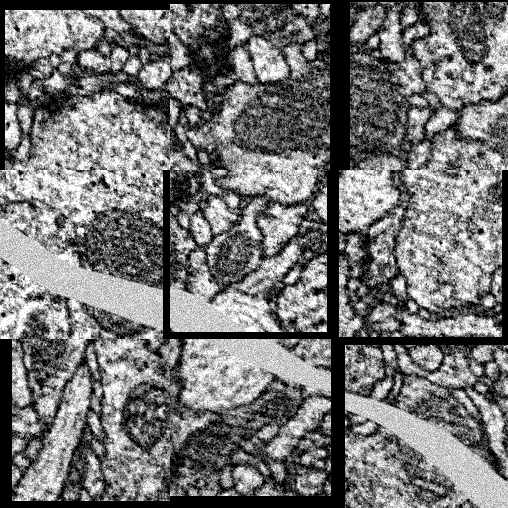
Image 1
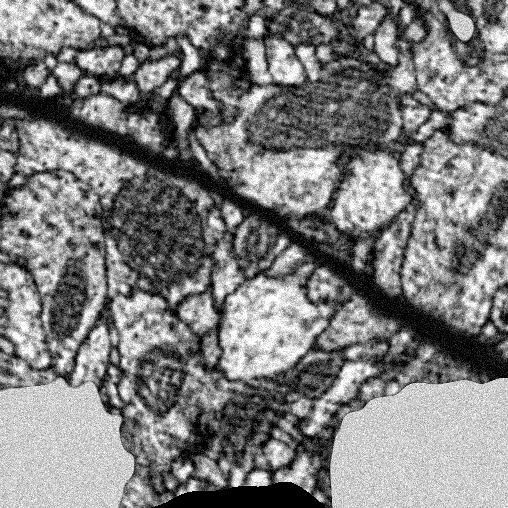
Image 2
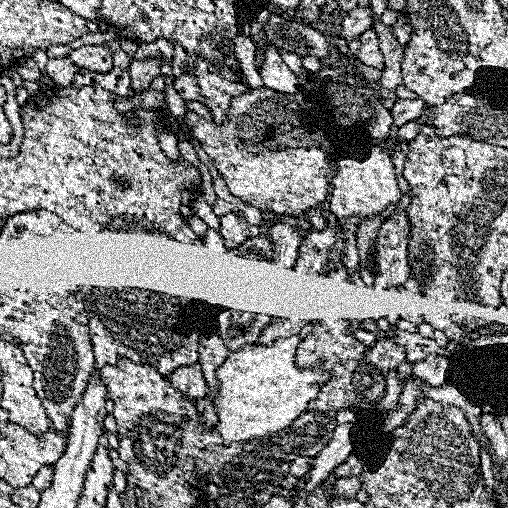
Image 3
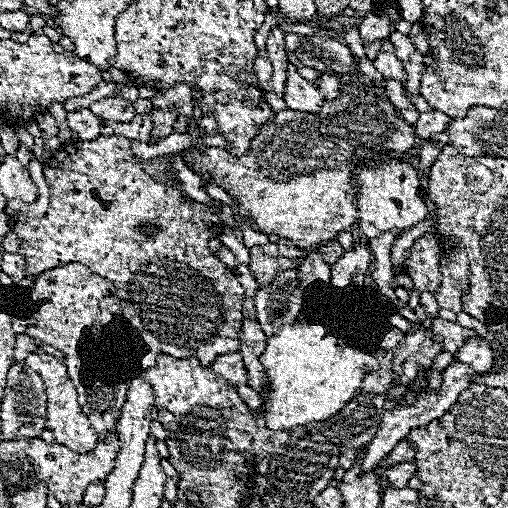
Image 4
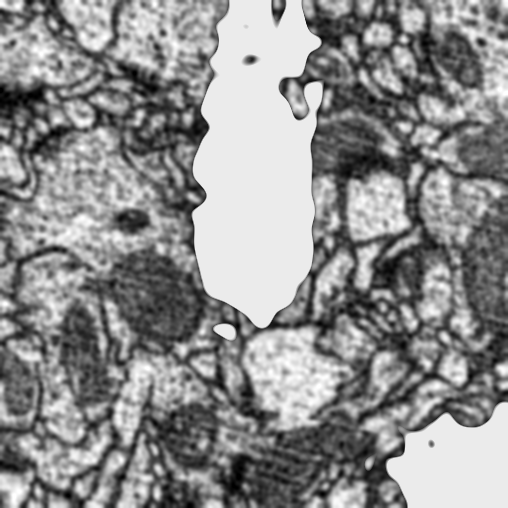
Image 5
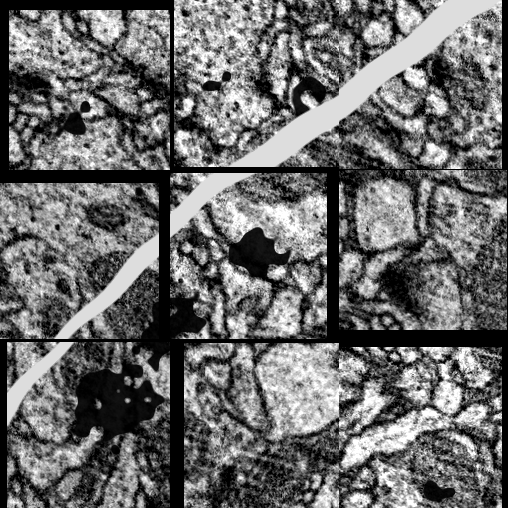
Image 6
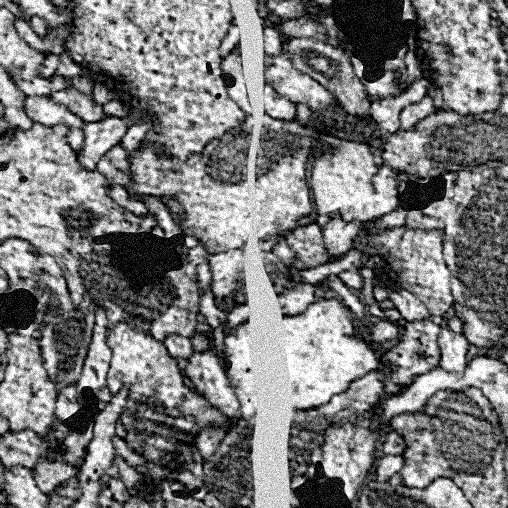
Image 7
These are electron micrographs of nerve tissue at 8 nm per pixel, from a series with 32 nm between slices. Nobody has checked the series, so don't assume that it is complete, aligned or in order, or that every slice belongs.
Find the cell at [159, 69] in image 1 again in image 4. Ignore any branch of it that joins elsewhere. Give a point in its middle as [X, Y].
[163, 119]

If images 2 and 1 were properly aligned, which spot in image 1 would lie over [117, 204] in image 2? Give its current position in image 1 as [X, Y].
[91, 233]

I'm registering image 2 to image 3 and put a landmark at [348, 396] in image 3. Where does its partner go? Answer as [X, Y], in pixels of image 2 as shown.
[362, 328]

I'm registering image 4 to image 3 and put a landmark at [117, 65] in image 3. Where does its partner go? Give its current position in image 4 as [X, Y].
[138, 111]

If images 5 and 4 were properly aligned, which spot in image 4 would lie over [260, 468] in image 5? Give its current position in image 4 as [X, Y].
[271, 463]

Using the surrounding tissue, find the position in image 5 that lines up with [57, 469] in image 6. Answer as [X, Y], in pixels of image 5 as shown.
[75, 470]

